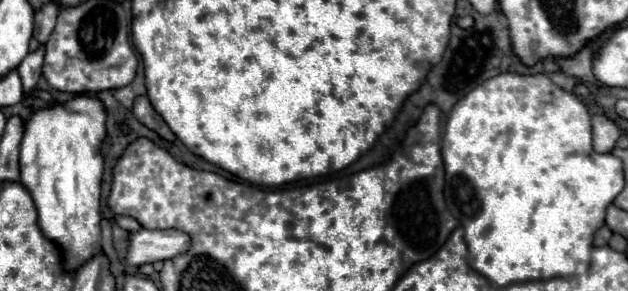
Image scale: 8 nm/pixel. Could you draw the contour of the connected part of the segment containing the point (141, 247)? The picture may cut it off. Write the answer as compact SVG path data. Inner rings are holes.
M140 229L130 235L128 245L128 263L130 265L144 265L154 261L166 261L176 255L188 251L188 235L178 229L164 229L164 231L148 231Z

